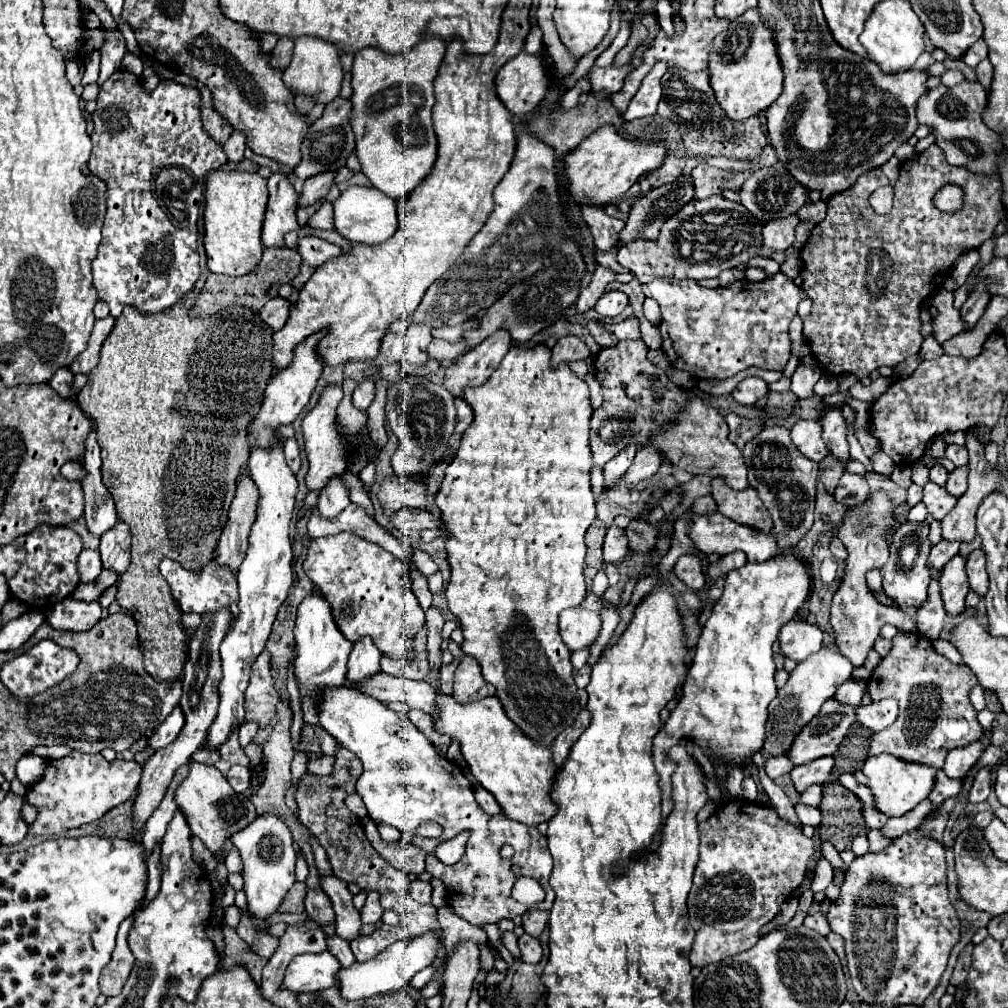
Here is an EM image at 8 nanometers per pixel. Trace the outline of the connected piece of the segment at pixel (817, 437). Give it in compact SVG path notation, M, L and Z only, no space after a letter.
M799 420L791 428L791 440L799 448L799 452L813 462L821 462L829 454L829 448L821 438L819 420Z

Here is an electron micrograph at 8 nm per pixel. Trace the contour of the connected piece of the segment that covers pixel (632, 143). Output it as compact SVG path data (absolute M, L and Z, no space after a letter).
M605 124L591 132L567 158L565 158L565 170L571 184L571 194L577 204L581 202L593 202L607 206L609 202L621 200L625 192L643 176L645 172L651 172L659 168L667 156L667 144L665 142L649 142L649 140L637 140L637 138L625 138L619 134L613 124Z

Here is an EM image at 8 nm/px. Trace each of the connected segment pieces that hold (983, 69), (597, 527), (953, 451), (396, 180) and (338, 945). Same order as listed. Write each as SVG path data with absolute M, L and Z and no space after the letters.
M989 60L979 62L979 66L977 66L977 76L979 76L979 82L989 90L989 86L991 86L991 82L993 82L993 66L991 66Z
M595 518L587 530L587 536L585 536L585 544L587 544L587 562L585 564L587 566L595 566L595 568L603 566L601 548L603 548L605 532L607 532L607 524L601 522L599 518Z
M949 444L945 458L951 460L955 466L965 466L969 462L969 454L965 450L965 446L957 446L957 444Z
M423 38L419 44L401 54L383 54L379 48L367 46L355 54L353 62L353 132L357 140L357 154L361 162L361 172L371 180L375 188L389 194L395 200L409 196L427 176L437 158L437 140L431 124L433 108L433 80L445 56L445 40Z
M339 936L327 938L327 948L329 948L329 952L341 962L343 968L355 964L355 958L353 958L353 952L351 952L351 948L349 948L349 942L345 942L343 938L339 938Z

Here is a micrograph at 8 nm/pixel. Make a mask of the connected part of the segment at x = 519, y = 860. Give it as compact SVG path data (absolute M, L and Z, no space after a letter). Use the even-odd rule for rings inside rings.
M329 686L329 690L325 690L319 696L317 710L319 710L319 724L339 744L343 744L347 750L351 750L363 762L363 774L357 780L357 794L363 798L369 816L377 824L389 824L389 826L399 828L401 832L415 832L417 826L421 824L421 820L433 820L433 822L439 822L443 826L443 834L439 838L415 836L413 840L415 840L415 846L421 848L427 854L427 860L425 860L427 862L427 872L433 874L435 878L439 878L447 886L449 894L453 898L457 898L457 900L453 900L453 902L457 902L457 906L453 906L453 910L461 918L465 918L467 922L471 922L475 926L483 926L487 922L499 922L501 918L521 916L527 906L519 904L511 896L511 888L513 888L513 884L515 884L515 880L519 876L537 878L545 886L547 896L545 896L543 902L535 904L535 908L541 908L541 910L549 910L551 908L553 898L555 898L553 890L549 888L549 874L551 874L551 868L553 868L553 860L551 860L551 854L547 850L545 836L535 826L529 828L525 824L509 820L507 816L485 814L483 808L477 804L473 788L471 788L469 780L463 776L463 772L451 760L443 758L435 750L435 746L409 722L407 716L397 714L391 708L387 708L383 702L379 702L379 700L375 700L375 698L355 690L355 688L347 688L347 686L337 686L337 688ZM463 830L471 832L463 858L457 864L453 864L453 866L443 864L435 856L437 846L447 842L447 840L451 840L451 838L455 838ZM505 844L509 844L515 850L515 854L511 858L503 858L501 856L501 848Z

